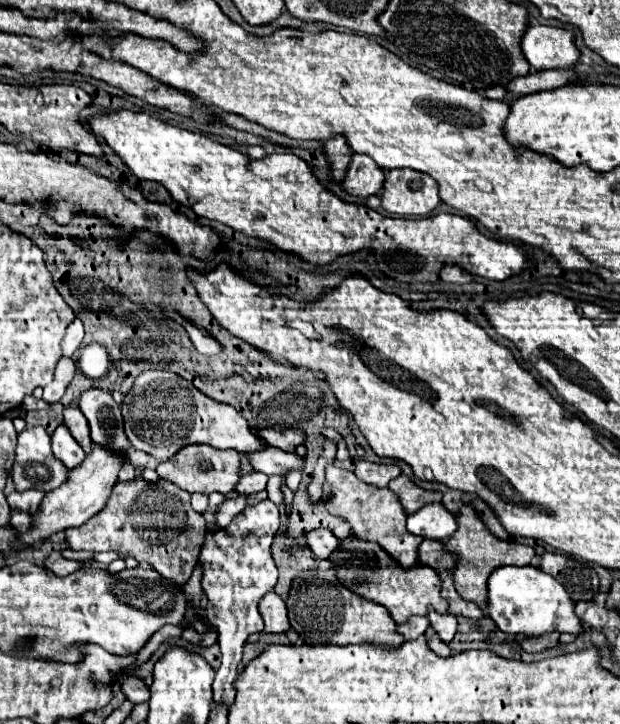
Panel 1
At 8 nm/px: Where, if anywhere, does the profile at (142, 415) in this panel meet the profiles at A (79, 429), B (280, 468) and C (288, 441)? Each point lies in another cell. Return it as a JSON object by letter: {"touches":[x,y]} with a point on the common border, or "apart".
{"A":"apart","B":{"touches":[257,452]},"C":{"touches":[261,438]}}

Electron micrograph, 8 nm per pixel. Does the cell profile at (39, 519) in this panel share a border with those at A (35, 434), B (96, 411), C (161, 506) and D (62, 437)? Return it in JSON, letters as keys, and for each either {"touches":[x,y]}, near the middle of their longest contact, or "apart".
{"A":{"touches":[60,484]},"B":{"touches":[111,449]},"C":{"touches":[92,516]},"D":{"touches":[80,464]}}

